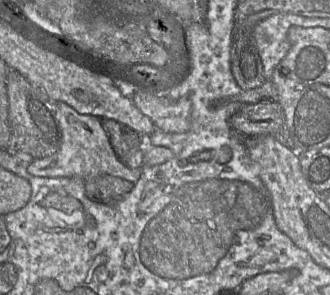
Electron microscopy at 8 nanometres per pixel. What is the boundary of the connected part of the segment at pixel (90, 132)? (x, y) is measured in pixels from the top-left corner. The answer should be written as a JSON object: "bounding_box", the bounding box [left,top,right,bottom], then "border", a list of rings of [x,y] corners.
{"bounding_box":[27,102,142,183],"border":[[[57,102],[58,120],[61,129],[61,144],[51,156],[34,159],[27,170],[36,177],[79,177],[88,180],[96,176],[110,175],[136,183],[142,173],[141,168],[131,169],[115,154],[100,118],[79,114],[64,102]]]}

